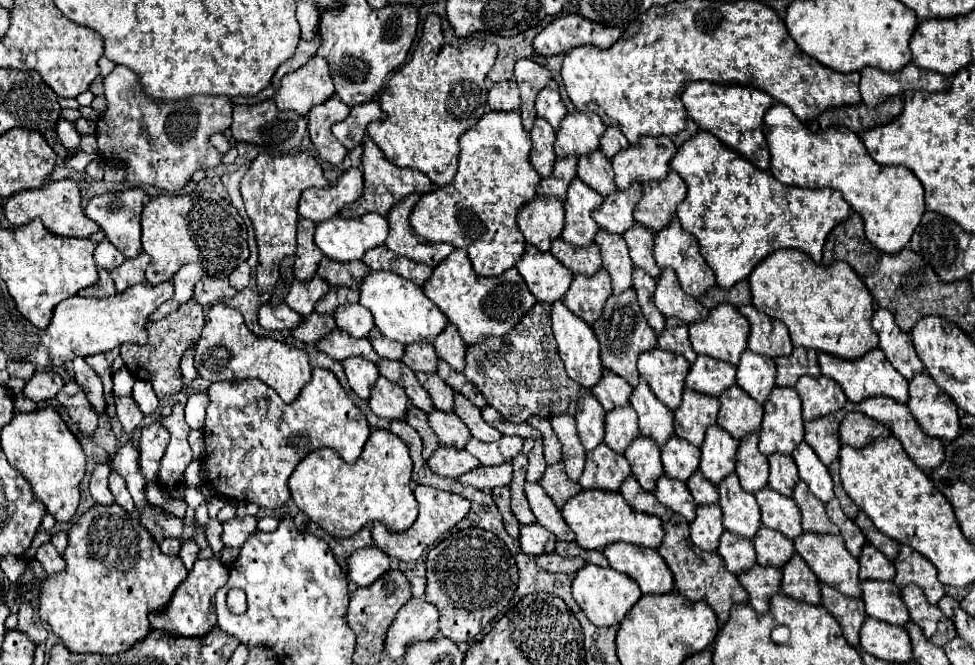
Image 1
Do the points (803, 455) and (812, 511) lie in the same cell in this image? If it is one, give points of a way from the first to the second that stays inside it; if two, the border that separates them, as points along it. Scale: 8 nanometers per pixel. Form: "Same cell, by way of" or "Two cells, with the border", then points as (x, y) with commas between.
Two cells, with the border (800, 481), (803, 481), (809, 487), (809, 490), (819, 500), (821, 500), (823, 504), (825, 504)

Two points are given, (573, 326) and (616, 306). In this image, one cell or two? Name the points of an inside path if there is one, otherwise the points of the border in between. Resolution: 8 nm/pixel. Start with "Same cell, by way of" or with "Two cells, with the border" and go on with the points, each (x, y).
Two cells, with the border (592, 327), (593, 332), (595, 333), (595, 336), (597, 337), (597, 340), (600, 344), (600, 357), (604, 369)

